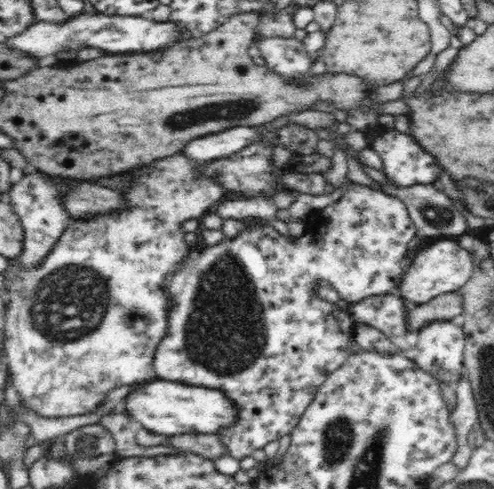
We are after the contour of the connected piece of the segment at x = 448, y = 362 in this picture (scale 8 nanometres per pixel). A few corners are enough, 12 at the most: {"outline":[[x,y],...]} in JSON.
{"outline":[[435,320],[413,338],[412,360],[438,382],[465,369],[466,337]]}

